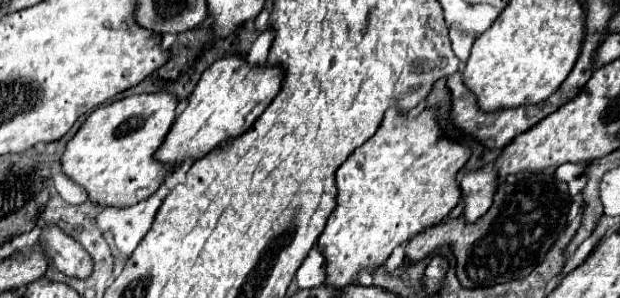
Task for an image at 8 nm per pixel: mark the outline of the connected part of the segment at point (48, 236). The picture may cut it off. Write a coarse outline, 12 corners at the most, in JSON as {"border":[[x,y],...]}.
{"border":[[46,227],[40,243],[58,271],[90,277],[92,259],[76,239]]}

